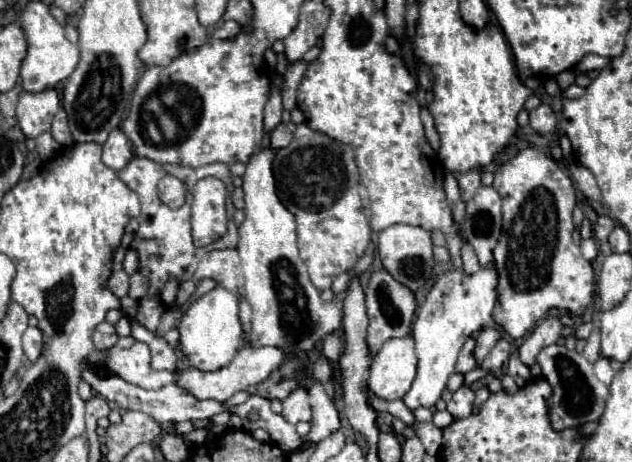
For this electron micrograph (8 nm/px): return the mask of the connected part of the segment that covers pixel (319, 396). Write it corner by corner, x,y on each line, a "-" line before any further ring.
314,382
308,388
308,398
310,398
310,406
312,406
312,430
308,436
304,436
304,446
308,442
320,442
326,436
330,436
332,432
340,430
340,418
338,418
338,410
334,406
334,402
326,396
324,386
320,382

